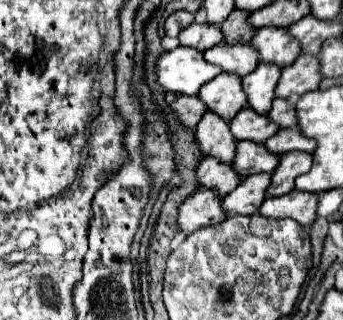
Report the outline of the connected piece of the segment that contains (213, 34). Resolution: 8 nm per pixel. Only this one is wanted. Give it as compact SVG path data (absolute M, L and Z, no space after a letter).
M191 24L179 34L181 46L191 46L201 52L217 46L221 42L221 28L213 24Z

